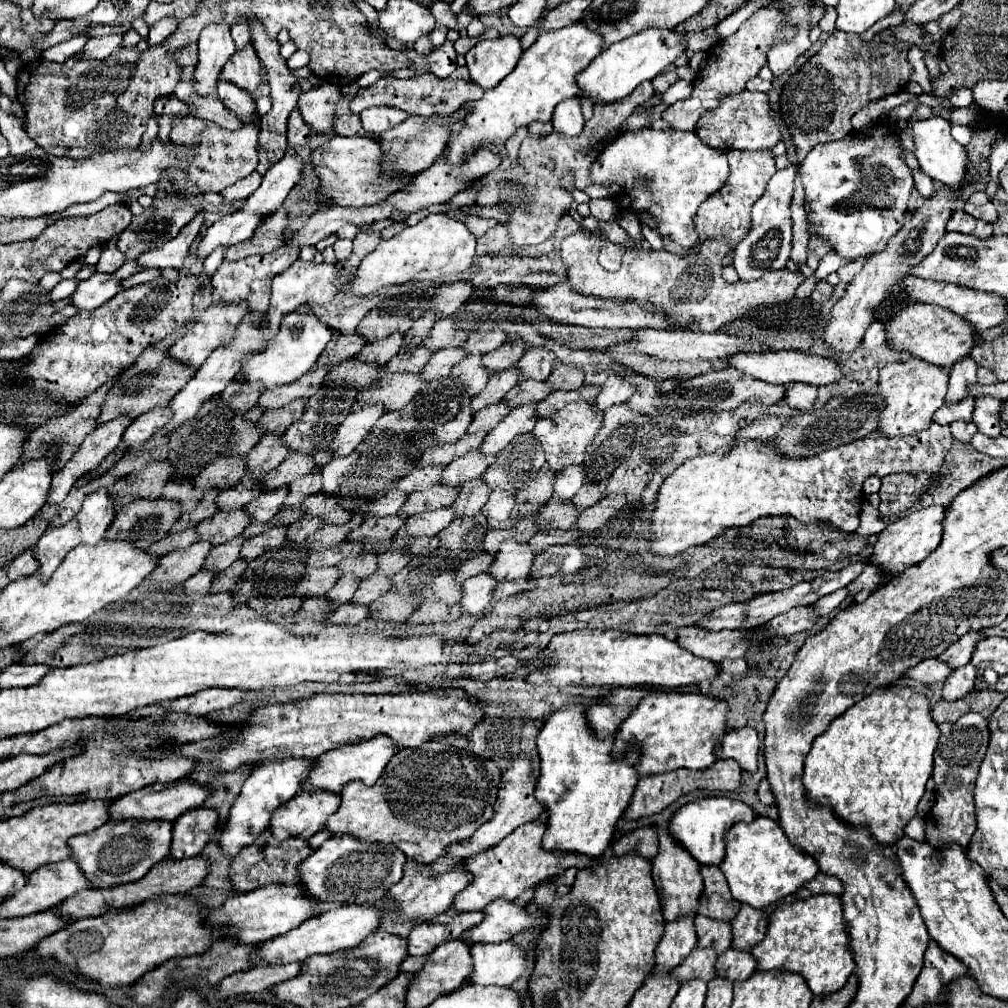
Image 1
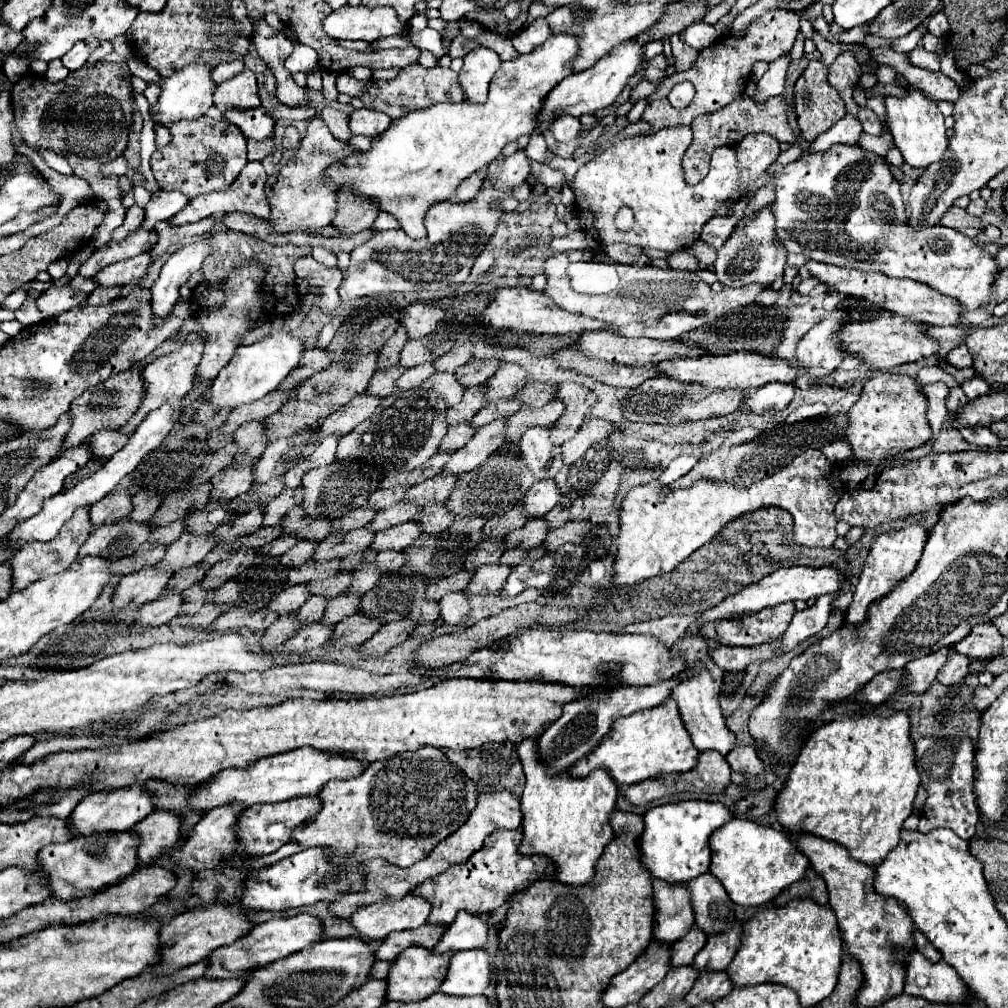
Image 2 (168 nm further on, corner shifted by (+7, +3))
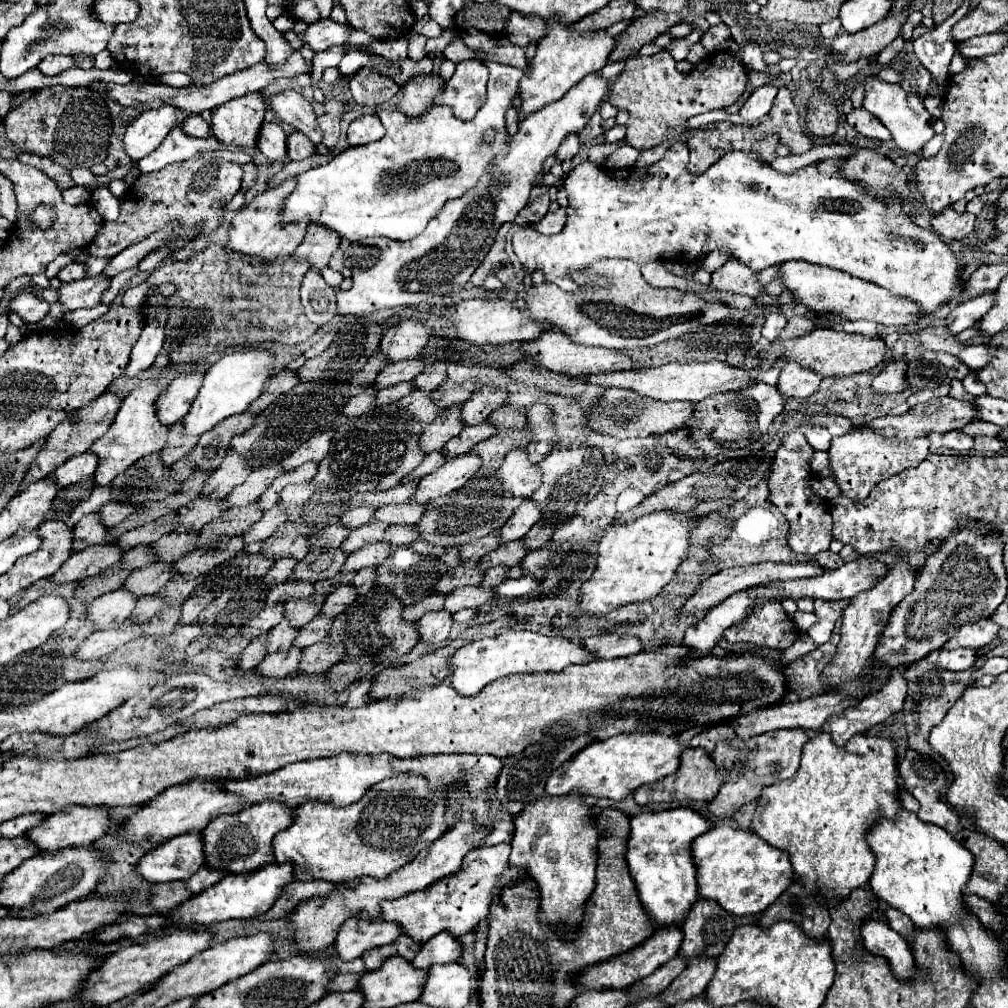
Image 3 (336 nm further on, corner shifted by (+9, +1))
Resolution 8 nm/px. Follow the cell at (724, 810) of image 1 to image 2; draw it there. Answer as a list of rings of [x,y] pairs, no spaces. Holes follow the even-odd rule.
[[[688,800],[676,804],[664,804],[650,808],[644,814],[644,832],[640,838],[640,860],[652,878],[664,880],[668,884],[688,884],[692,878],[708,872],[710,866],[710,846],[708,838],[722,824],[730,822],[730,810],[720,802]]]

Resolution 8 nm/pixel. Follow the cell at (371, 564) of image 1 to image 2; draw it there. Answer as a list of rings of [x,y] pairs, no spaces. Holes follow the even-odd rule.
[[[344,572],[344,574],[330,576],[328,580],[322,580],[318,586],[312,586],[312,584],[310,584],[308,590],[310,590],[310,594],[314,594],[314,596],[322,596],[322,598],[330,600],[330,598],[334,598],[334,596],[338,596],[338,594],[344,594],[346,588],[348,588],[348,584],[350,584],[350,580],[352,580],[352,574],[350,574],[350,572]]]

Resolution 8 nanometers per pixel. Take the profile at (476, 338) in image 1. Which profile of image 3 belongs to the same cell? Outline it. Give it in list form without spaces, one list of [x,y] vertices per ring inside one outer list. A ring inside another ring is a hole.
[[[436,360],[432,364],[426,364],[424,372],[416,376],[416,388],[424,388],[428,392],[436,390],[446,380],[446,368],[448,368],[446,360]]]

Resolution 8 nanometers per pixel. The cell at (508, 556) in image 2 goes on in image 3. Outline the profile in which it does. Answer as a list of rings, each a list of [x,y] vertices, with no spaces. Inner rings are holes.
[[[494,566],[490,570],[486,570],[486,576],[484,576],[484,588],[496,588],[508,574],[508,566]]]

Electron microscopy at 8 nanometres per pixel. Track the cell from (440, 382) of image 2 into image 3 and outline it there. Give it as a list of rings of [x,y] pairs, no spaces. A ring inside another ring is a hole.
[[[414,388],[408,396],[404,396],[400,400],[400,406],[408,408],[408,412],[412,412],[424,424],[430,424],[440,412],[438,404],[432,400],[432,394],[418,390],[418,388]]]

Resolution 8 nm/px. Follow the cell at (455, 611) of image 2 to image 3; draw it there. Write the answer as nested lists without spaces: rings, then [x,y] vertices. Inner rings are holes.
[[[438,610],[438,612],[428,612],[418,620],[418,632],[420,638],[426,642],[444,642],[450,634],[452,628],[452,614],[446,610]]]

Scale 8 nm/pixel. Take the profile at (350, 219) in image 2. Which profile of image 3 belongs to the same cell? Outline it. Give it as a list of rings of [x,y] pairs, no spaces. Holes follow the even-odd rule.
[[[310,224],[304,242],[296,248],[294,258],[302,258],[310,262],[310,268],[320,272],[324,266],[328,266],[330,256],[338,250],[340,236],[336,232],[328,232],[328,228],[322,228],[320,224]]]

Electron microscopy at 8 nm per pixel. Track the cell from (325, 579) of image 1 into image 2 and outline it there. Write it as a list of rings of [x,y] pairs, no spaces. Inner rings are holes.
[[[304,584],[288,586],[288,588],[284,588],[276,598],[272,598],[272,602],[268,604],[268,610],[274,610],[278,616],[282,616],[282,614],[292,614],[292,612],[296,612],[308,598],[310,598],[308,586],[304,586]]]

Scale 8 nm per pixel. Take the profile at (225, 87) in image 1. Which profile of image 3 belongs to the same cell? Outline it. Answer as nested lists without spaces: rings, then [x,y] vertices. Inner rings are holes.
[[[276,122],[262,124],[256,146],[270,162],[286,160],[286,134]]]

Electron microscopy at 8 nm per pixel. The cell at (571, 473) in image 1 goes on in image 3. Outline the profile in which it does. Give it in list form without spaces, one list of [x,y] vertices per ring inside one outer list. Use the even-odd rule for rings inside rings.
[[[524,498],[522,504],[516,508],[516,512],[508,518],[508,522],[500,528],[502,534],[502,542],[510,542],[510,540],[518,540],[524,538],[526,532],[542,518],[542,510],[540,504],[536,504],[536,500]]]

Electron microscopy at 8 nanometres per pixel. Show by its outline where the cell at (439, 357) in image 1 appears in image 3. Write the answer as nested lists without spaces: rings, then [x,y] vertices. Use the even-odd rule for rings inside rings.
[[[402,382],[402,384],[394,384],[394,386],[388,386],[388,388],[382,388],[376,398],[378,398],[378,404],[390,404],[390,402],[396,402],[400,400],[404,394],[412,392],[414,384],[412,382]]]

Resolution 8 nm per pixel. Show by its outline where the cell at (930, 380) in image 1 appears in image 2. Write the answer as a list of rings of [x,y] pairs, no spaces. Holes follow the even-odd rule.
[[[878,372],[864,384],[860,400],[848,412],[846,440],[854,458],[868,468],[878,468],[906,450],[924,446],[930,440],[930,424],[926,420],[926,396],[910,376]]]

